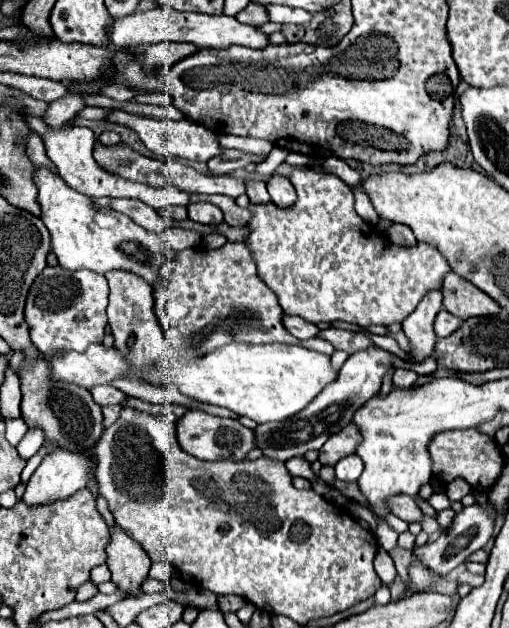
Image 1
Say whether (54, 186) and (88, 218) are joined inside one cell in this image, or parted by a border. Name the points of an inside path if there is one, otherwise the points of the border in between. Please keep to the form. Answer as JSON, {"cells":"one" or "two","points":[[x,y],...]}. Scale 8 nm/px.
{"cells":"one","points":[[68,207]]}

